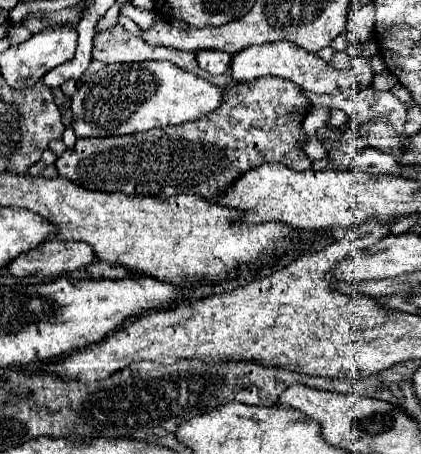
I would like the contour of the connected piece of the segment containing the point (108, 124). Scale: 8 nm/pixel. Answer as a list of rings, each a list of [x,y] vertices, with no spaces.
[[[170,61],[112,63],[88,77],[72,97],[72,129],[76,137],[110,137],[180,125],[218,109],[224,95],[226,87],[188,73]]]

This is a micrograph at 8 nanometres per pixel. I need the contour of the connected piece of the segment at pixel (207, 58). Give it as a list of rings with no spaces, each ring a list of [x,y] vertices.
[[[198,51],[196,59],[198,59],[198,65],[212,75],[220,75],[220,73],[230,71],[232,57],[224,51]]]

